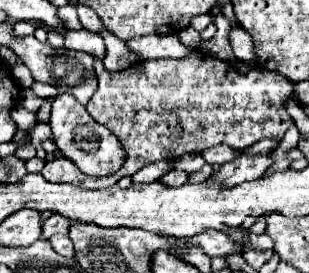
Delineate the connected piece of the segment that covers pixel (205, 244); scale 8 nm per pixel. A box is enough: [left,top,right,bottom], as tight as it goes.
[192,230,242,256]

